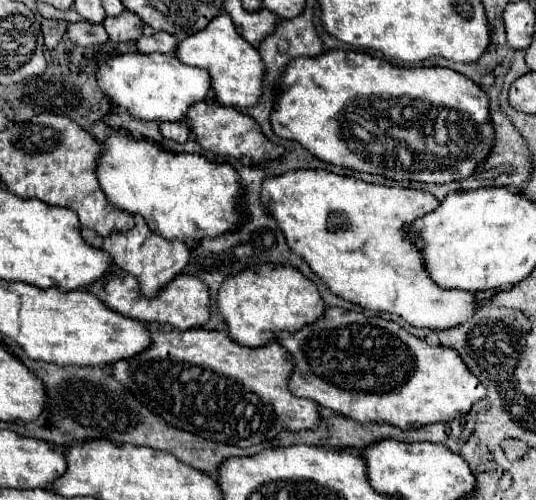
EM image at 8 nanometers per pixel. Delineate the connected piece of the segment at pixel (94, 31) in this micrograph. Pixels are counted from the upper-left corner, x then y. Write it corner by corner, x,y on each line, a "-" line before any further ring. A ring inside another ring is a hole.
80,21
80,23
68,23
66,27
66,39
72,45
88,47
88,45
102,45
108,41
108,35
102,25

